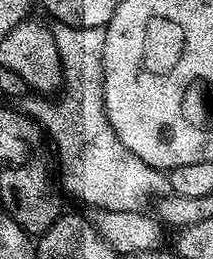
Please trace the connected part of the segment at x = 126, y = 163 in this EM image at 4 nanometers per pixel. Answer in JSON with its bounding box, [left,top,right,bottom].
[35,24,167,210]

